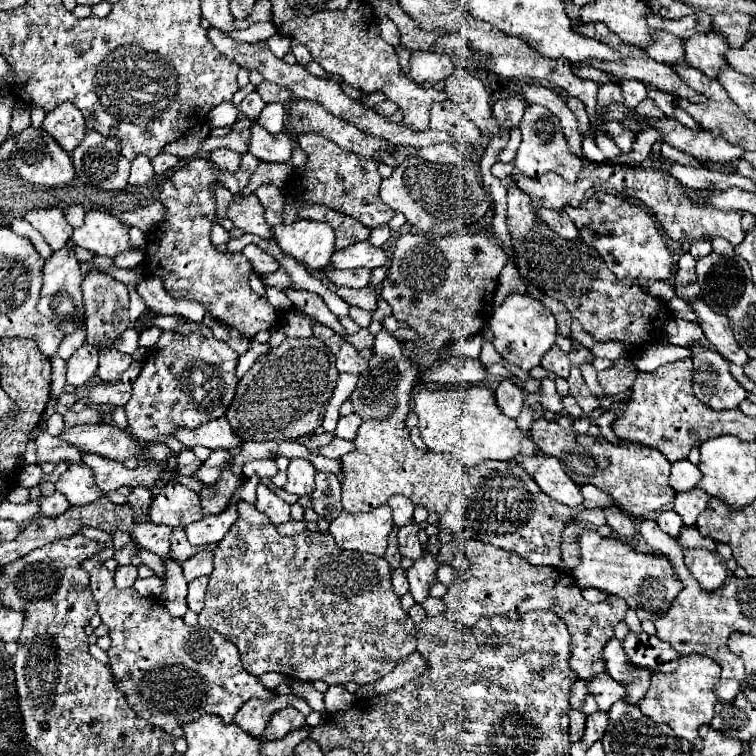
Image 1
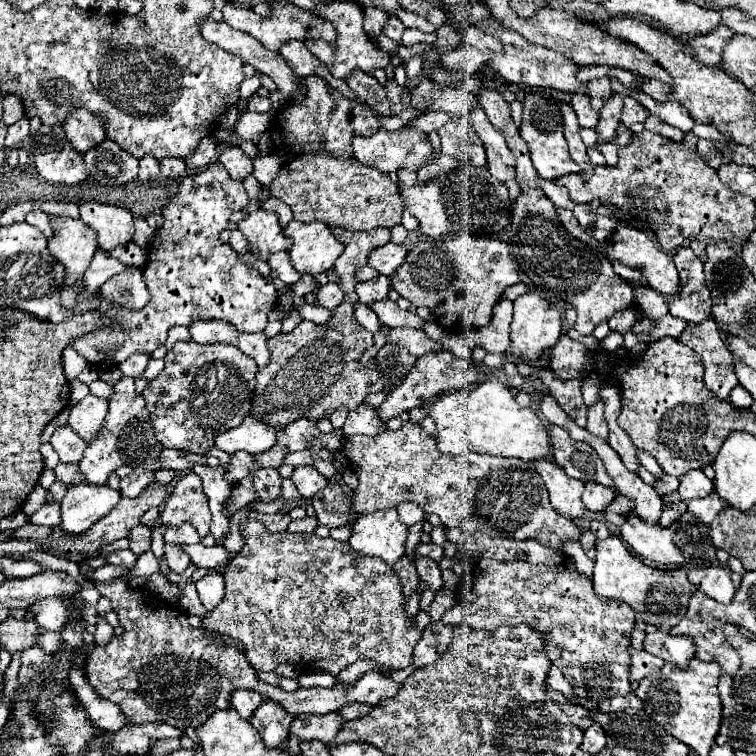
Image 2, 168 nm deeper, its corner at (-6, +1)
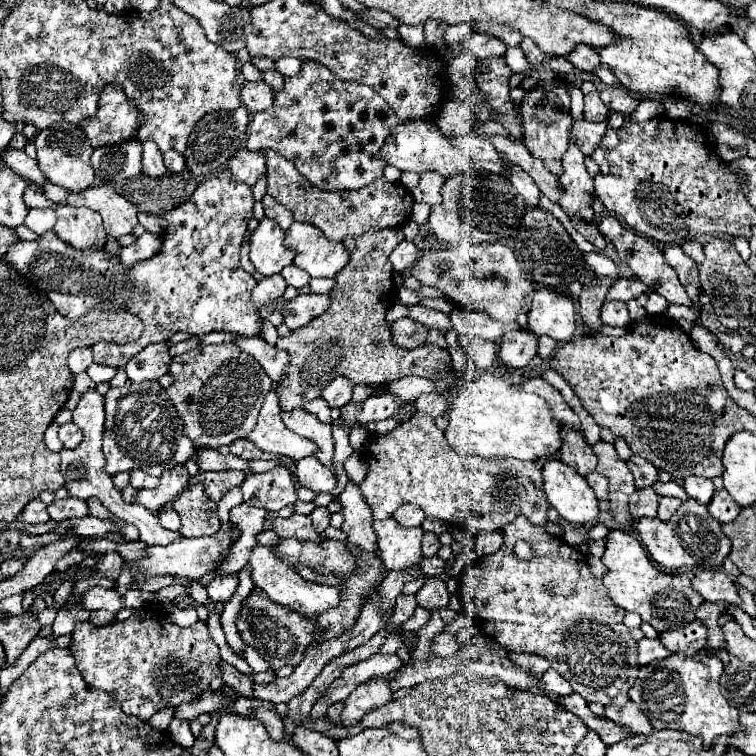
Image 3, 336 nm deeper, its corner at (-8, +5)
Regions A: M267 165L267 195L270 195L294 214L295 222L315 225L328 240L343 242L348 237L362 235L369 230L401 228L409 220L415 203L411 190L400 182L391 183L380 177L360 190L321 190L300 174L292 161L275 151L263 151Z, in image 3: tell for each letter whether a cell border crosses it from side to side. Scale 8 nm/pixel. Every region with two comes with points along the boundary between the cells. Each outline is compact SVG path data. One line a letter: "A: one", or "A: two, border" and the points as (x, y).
A: one

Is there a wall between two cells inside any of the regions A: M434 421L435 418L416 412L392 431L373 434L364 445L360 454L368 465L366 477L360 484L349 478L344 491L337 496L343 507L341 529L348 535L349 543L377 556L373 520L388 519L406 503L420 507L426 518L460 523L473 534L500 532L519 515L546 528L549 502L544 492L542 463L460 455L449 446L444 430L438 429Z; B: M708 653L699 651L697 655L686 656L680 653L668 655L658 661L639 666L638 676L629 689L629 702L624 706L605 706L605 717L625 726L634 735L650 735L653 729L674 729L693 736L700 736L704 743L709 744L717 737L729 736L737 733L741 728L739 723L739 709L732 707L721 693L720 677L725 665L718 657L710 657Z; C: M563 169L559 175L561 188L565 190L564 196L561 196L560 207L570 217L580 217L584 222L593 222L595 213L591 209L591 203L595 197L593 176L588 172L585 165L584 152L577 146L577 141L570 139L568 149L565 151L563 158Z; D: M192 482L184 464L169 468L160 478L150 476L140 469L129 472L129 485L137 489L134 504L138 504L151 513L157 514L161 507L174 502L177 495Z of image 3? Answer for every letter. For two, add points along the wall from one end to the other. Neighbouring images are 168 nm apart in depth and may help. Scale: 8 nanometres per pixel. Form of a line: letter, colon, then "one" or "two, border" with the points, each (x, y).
A: two, border (358, 484), (359, 491), (371, 509), (373, 519)
B: two, border (630, 701), (646, 715), (653, 728)
C: one
D: two, border (159, 478), (155, 487), (137, 490)

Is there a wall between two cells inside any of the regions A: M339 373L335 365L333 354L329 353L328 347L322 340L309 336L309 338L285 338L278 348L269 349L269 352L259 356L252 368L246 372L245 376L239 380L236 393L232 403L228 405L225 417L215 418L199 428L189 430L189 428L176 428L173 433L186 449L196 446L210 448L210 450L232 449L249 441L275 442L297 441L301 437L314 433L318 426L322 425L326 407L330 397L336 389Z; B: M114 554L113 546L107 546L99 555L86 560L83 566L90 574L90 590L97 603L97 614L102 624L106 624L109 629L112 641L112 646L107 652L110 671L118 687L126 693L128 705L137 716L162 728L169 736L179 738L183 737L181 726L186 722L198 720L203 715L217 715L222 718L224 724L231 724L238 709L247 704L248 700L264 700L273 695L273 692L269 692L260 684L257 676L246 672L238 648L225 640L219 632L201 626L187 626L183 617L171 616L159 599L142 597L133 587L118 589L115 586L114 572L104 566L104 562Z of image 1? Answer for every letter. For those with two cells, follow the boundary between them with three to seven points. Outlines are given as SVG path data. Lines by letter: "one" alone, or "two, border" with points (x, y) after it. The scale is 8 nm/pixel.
A: two, border (225, 417), (232, 431), (242, 442)
B: one

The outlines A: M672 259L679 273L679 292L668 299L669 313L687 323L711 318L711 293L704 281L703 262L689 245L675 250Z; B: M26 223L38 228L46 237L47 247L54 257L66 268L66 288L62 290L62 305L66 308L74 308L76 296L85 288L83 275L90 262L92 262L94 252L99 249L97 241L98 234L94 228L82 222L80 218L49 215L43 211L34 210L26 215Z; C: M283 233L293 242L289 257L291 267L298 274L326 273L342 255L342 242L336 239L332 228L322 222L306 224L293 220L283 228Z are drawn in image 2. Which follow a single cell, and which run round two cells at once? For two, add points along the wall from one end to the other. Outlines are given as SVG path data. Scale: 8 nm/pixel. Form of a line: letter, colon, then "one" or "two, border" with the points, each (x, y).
A: one
B: two, border (49, 215), (52, 234), (47, 240)
C: one

